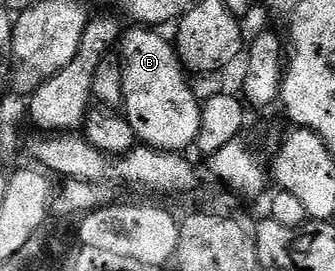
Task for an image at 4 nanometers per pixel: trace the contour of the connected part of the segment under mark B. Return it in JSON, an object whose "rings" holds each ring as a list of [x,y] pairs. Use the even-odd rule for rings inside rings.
{"rings":[[[147,25],[132,26],[132,31],[124,30],[121,35],[123,66],[123,104],[122,114],[129,121],[136,140],[140,144],[155,147],[159,151],[187,153],[195,146],[197,133],[201,129],[201,100],[195,96],[191,88],[185,68],[179,62],[179,54],[170,38],[158,35],[158,30]]]}

